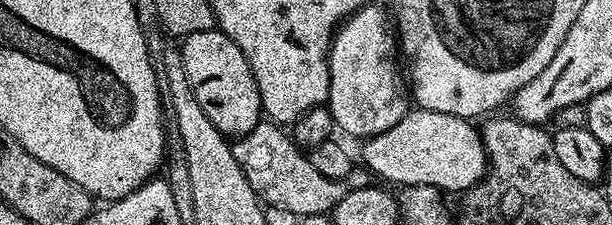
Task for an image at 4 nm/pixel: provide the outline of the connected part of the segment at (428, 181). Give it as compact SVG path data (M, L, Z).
M407 109L406 115L392 124L388 132L380 132L361 143L361 165L371 175L379 174L386 181L400 182L402 186L435 186L443 192L471 190L488 169L482 131L474 125L471 119L452 116L448 112Z

